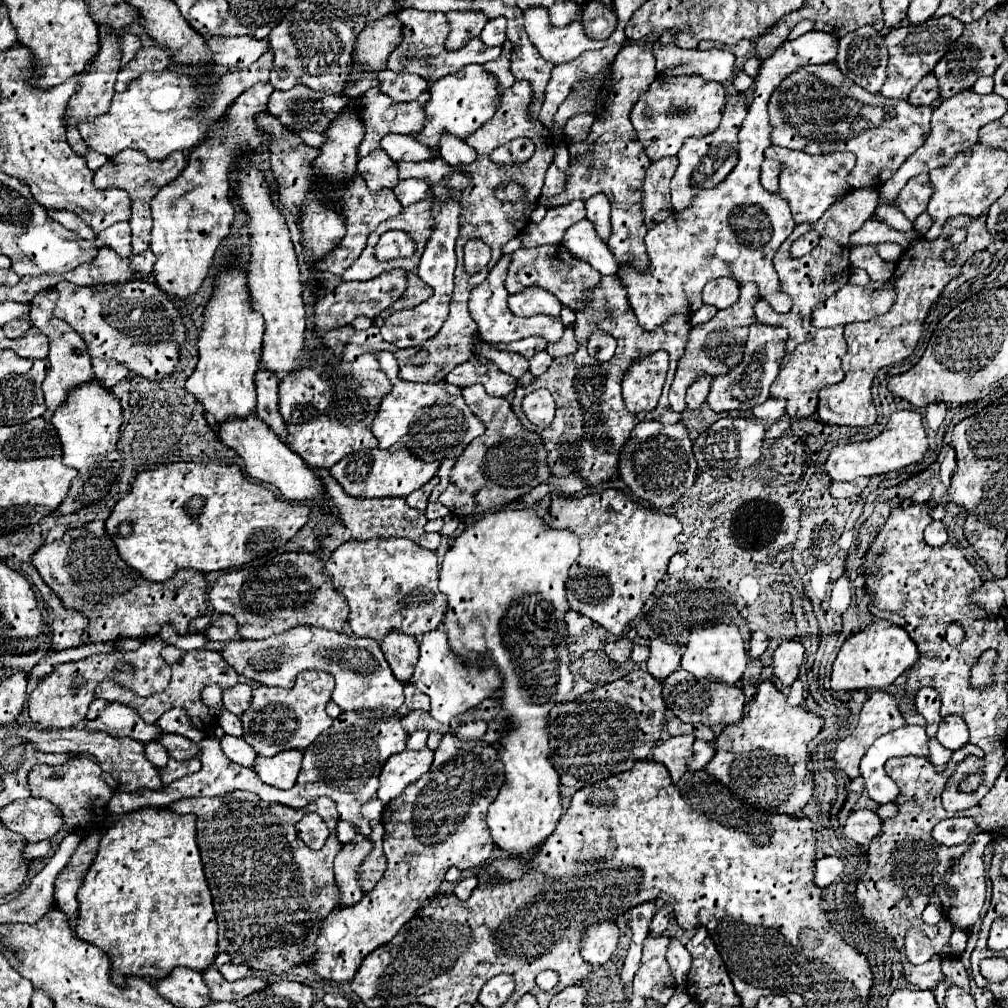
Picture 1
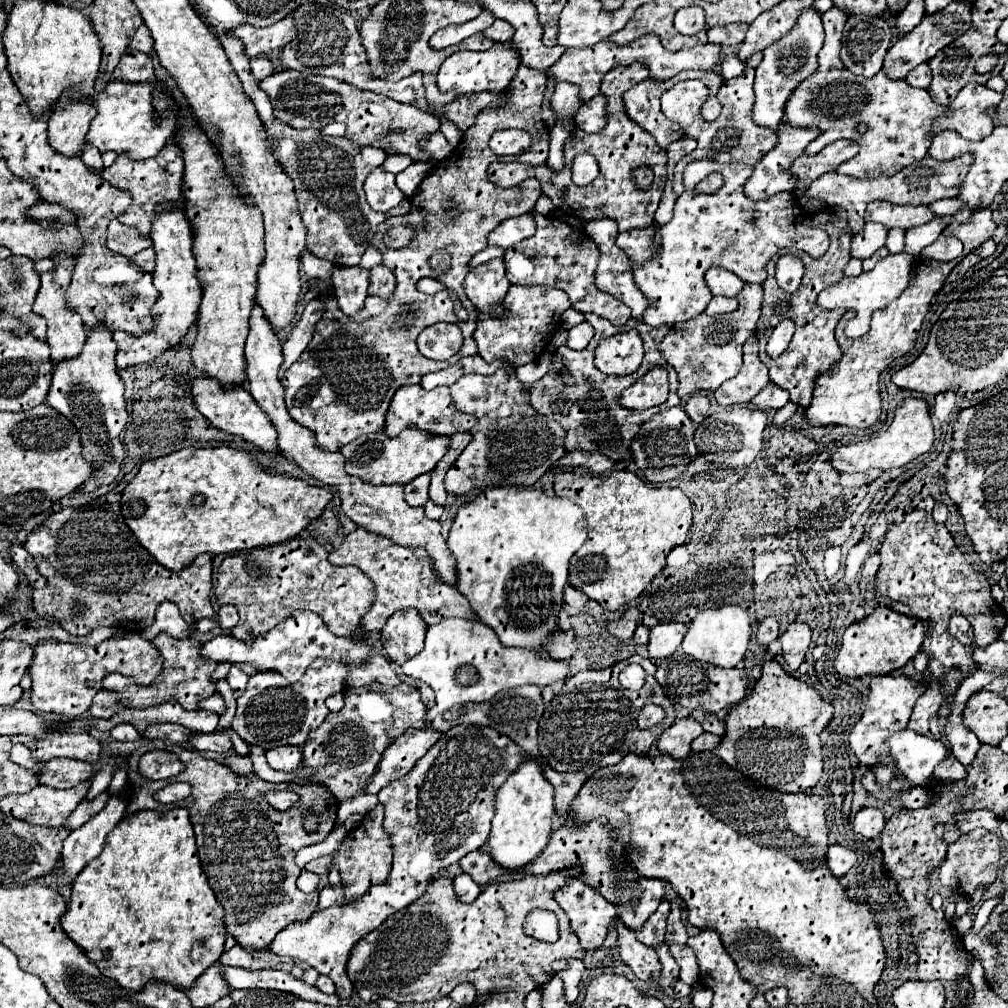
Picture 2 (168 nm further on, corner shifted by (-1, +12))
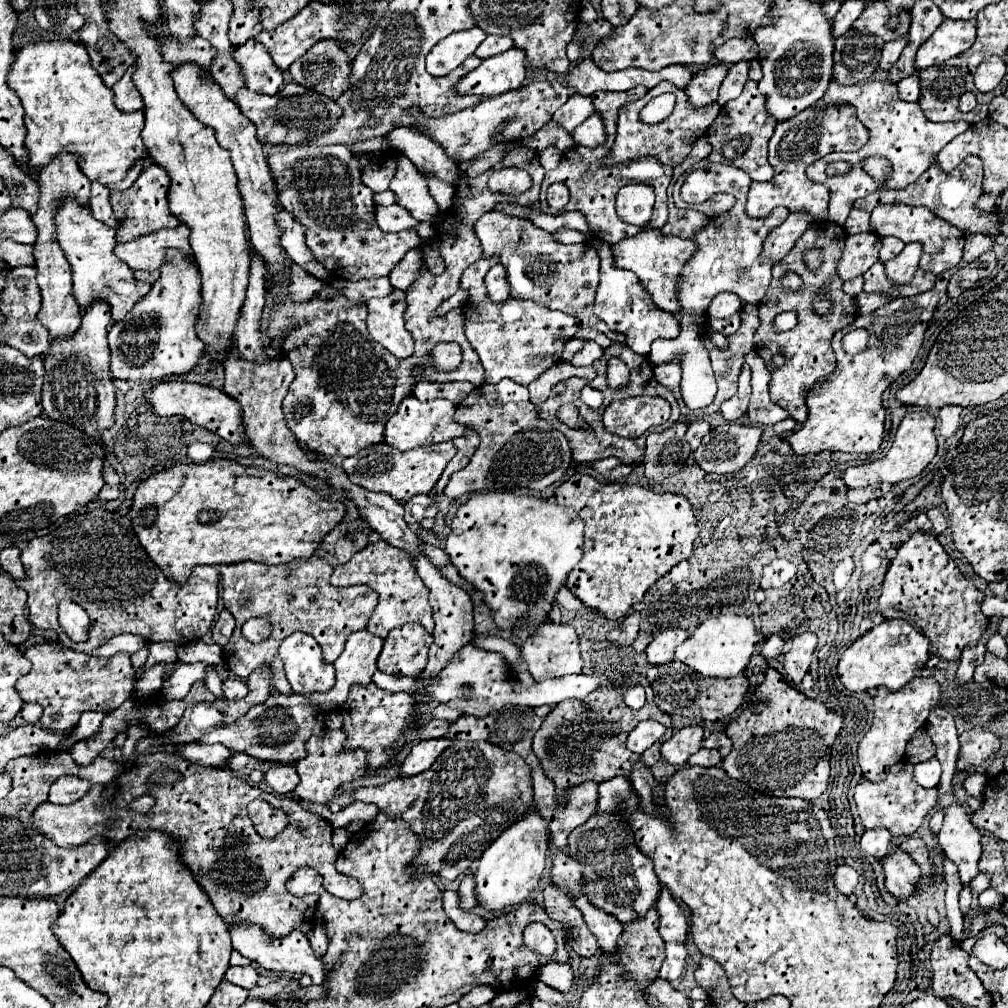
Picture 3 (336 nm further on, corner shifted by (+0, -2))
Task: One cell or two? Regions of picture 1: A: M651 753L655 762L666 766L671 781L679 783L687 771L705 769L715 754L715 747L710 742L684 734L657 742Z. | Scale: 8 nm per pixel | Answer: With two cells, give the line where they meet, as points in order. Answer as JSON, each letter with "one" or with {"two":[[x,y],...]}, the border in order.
{"A":{"two":[[695,739],[691,745],[691,756],[686,763],[687,770]]}}

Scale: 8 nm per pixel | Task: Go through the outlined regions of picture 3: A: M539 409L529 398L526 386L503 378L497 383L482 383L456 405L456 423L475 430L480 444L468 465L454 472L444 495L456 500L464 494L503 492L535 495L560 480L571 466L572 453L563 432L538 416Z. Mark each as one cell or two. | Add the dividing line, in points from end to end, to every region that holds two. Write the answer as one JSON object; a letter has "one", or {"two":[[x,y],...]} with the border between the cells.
{"A":"one"}

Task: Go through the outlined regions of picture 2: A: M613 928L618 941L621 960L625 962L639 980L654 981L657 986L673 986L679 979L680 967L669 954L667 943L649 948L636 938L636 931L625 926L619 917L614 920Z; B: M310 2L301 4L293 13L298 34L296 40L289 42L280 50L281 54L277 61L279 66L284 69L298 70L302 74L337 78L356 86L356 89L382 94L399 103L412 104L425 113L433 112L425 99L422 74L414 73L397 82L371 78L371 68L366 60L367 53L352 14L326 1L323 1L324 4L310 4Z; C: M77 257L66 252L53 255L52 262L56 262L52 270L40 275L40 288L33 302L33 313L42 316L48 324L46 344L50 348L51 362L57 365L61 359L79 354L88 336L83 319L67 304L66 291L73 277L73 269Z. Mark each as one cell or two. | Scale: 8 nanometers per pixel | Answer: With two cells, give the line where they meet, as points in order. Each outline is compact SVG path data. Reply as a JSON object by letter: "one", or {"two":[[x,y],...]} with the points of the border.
{"A":{"two":[[655,949],[654,951],[661,964],[660,974],[656,981]]},"B":"one","C":"one"}

